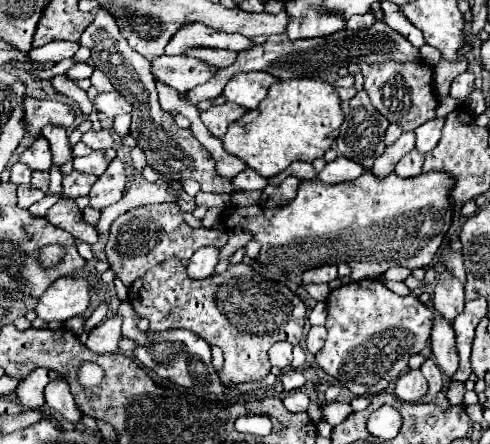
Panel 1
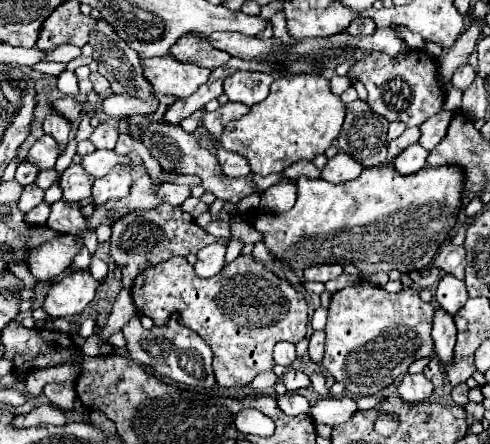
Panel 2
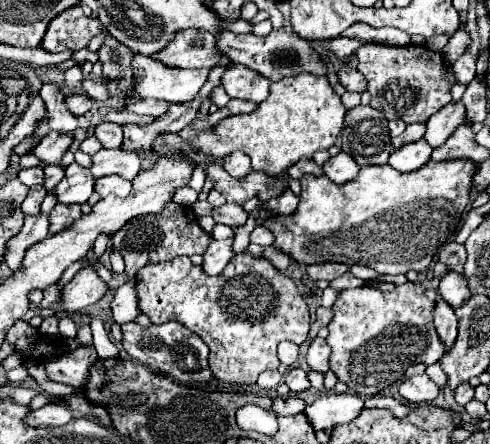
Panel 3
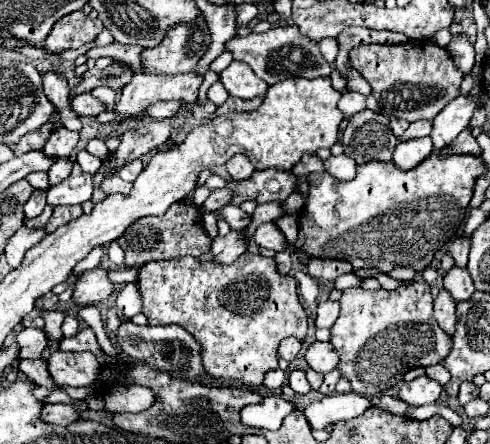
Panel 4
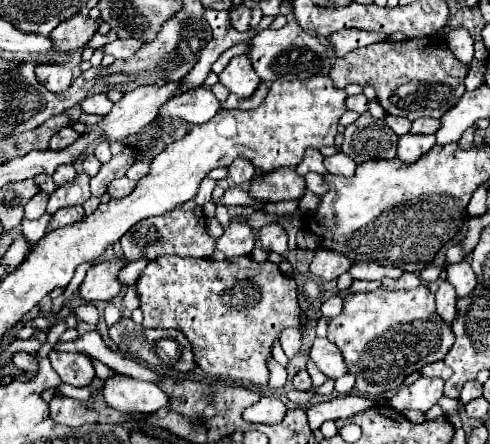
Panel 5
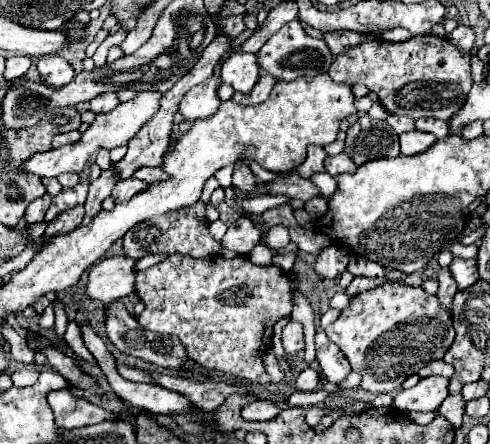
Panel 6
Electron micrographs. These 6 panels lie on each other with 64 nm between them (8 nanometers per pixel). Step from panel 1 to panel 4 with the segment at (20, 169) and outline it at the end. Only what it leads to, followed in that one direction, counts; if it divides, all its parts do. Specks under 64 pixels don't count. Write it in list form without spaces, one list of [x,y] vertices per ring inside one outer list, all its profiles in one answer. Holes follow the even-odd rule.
[[[34,172],[32,176],[26,176],[26,180],[28,180],[34,188],[38,188],[38,190],[48,190],[48,188],[50,188],[50,184],[48,184],[48,174],[46,174],[46,172]]]

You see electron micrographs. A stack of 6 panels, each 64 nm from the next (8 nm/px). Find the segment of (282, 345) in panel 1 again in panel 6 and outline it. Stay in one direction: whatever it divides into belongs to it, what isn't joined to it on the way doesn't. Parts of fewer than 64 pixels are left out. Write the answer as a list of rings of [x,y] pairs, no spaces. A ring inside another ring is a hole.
[[[290,320],[284,330],[282,330],[282,344],[286,354],[296,354],[300,350],[304,350],[304,332],[302,332],[302,324],[296,320]]]

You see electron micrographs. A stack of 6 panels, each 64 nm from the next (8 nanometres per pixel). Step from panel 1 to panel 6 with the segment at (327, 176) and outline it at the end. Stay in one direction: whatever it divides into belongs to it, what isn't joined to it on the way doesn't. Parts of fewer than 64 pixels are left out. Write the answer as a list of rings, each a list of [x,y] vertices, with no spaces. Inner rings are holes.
[[[344,152],[336,154],[336,156],[328,156],[328,160],[326,160],[326,172],[330,172],[332,176],[344,174],[344,172],[354,172],[354,170],[356,170],[356,164]]]

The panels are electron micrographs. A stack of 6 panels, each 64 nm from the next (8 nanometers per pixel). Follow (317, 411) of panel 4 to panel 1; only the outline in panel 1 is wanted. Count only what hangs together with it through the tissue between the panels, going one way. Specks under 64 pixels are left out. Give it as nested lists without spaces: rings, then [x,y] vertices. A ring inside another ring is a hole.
[[[324,402],[324,404],[322,404],[322,418],[324,418],[330,426],[338,426],[338,424],[344,422],[350,414],[352,414],[350,402]]]

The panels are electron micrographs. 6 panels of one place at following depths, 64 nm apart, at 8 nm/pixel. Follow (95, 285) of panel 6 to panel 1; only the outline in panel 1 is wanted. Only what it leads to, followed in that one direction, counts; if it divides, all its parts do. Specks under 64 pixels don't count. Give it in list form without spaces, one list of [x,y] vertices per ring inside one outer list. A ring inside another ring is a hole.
[[[62,276],[58,278],[38,300],[38,318],[68,320],[72,316],[82,316],[90,304],[90,282],[86,276]]]

